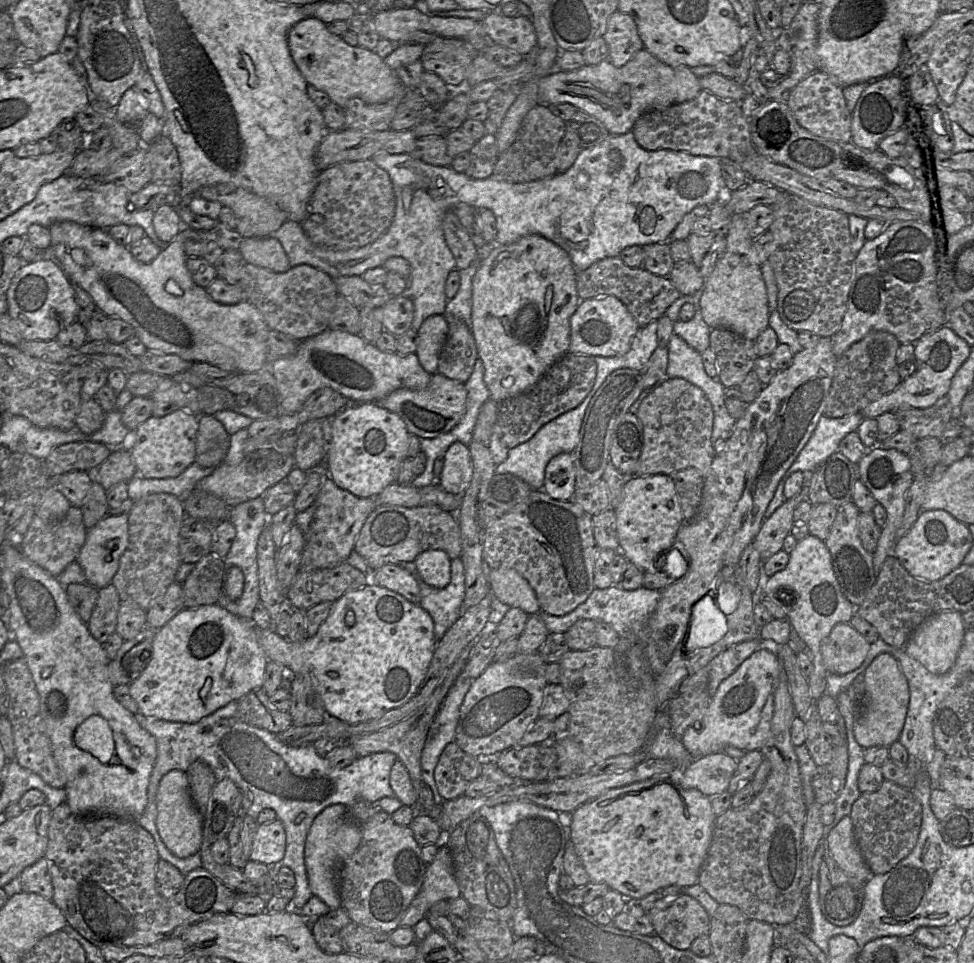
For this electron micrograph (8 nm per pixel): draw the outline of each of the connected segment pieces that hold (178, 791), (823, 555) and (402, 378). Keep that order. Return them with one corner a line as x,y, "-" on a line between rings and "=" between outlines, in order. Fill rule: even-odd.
173,769
162,777
159,783
156,804
156,826
169,851
179,858
187,858
199,853
203,841
204,817
193,803
185,771
=
808,535
797,542
789,553
789,562
785,569
767,577
763,574
763,584
760,589
771,601
785,608
787,620
793,631
804,641
813,654
814,670
807,678
812,699
817,701
825,693
828,672
821,656
821,641
829,635
835,625
848,622
854,616
856,607
844,596
833,569
831,554
825,541
-
778,590
785,590
785,599
775,595
-
793,591
796,595
788,598
787,594
-
793,599
796,599
793,602
=
328,329
300,344
296,352
268,365
282,397
283,414
294,414
318,389
331,388
350,403
376,403
393,391
406,388
422,390
431,380
431,374
421,366
416,353
400,355
382,352
359,334

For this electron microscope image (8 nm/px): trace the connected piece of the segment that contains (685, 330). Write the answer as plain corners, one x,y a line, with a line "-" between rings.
703,287
692,295
689,303
695,307
695,314
691,320
686,322
676,321
673,324
673,332
682,338
689,346
698,351
704,352
710,346
711,328
705,323
701,308
700,298
703,293

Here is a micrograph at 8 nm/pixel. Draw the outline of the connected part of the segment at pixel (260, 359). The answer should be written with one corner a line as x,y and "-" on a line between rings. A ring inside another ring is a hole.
60,221
55,222
49,226
51,235
51,246
54,250
54,260
62,267
66,275
71,280
72,284
79,285
84,289
95,302
98,310
102,311
110,318
120,318
130,324
134,331
135,336
138,337
147,350
156,353
163,353
168,355
176,355
180,358
191,363
204,362
218,368
232,372
235,374
255,373
267,368
267,340
270,328
266,323
263,315
259,310
249,301
244,301
235,305
224,305
214,301
207,293
206,289
198,286
192,280
192,277
186,267
186,259
188,258
184,251
184,244
189,238
193,239
211,239
211,232
197,231
188,227
183,227
181,231
173,238
170,243
167,243
165,248
162,249
160,254
149,263
142,263
136,260
128,247
118,244
107,232
106,229
90,227
81,225
73,221

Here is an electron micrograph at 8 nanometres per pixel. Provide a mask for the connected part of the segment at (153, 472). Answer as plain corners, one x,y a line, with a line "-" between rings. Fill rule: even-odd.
177,410
164,417
150,417
135,430
136,440
131,449
137,478
164,479
180,476
196,461
196,435
199,417

